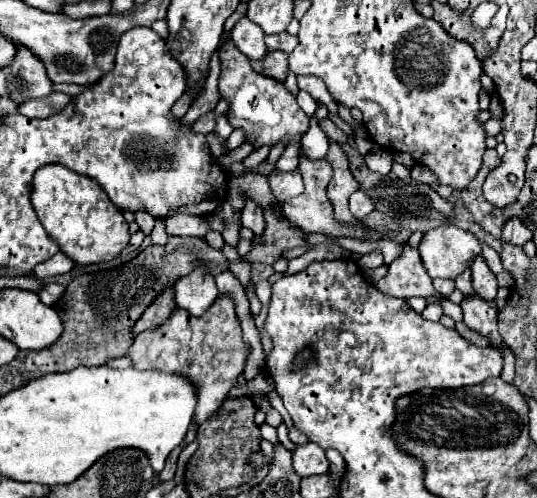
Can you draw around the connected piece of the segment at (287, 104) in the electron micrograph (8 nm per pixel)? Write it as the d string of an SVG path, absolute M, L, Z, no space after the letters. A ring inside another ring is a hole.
M227 41L221 47L219 55L221 55L219 91L221 97L227 99L231 105L227 117L233 127L245 129L247 141L251 141L255 147L277 145L281 141L289 145L295 135L305 133L309 129L309 117L299 109L295 97L285 89L285 85L273 81L271 77L255 73L249 65L249 59L233 45L233 41Z

